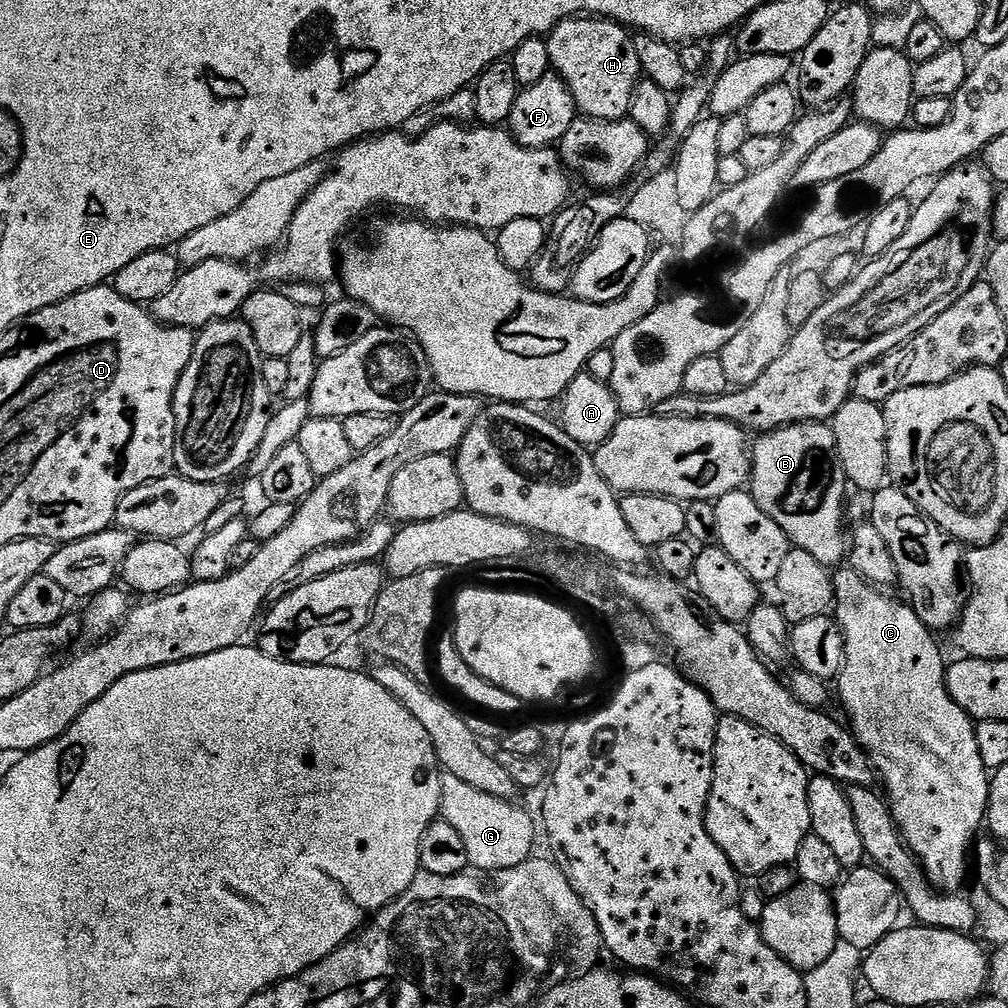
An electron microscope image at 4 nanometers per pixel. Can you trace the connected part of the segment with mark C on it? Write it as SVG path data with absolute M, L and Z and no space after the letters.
M848 566L841 567L835 573L832 585L836 591L834 619L840 626L840 633L844 635L844 659L838 677L838 685L840 684L840 700L844 703L845 714L848 715L849 721L847 720L847 723L850 725L850 731L864 748L864 753L871 758L872 767L876 769L882 784L884 780L885 789L883 788L883 791L886 793L888 807L892 809L894 822L898 826L900 835L904 838L904 843L916 855L916 860L923 868L924 875L928 877L928 883L944 894L959 893L968 872L970 876L970 853L981 835L981 833L979 834L980 828L982 832L985 827L988 814L990 770L982 762L982 754L978 754L976 724L972 717L966 714L966 710L962 710L962 706L958 706L958 702L954 702L954 698L950 698L950 690L946 679L946 659L944 660L939 646L936 645L935 638L932 637L935 636L933 629L927 628L922 622L922 618L918 618L918 614L912 609L911 603L905 602L903 599L901 599L902 601L895 600L894 597L888 596L892 594L887 591L872 587Z

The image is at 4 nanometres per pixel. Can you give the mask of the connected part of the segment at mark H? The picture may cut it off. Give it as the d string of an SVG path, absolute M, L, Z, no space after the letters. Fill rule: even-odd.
M573 18L563 20L546 37L550 50L551 71L564 80L576 103L577 113L590 120L622 120L631 113L636 85L642 71L635 49L634 36L624 25L603 18Z

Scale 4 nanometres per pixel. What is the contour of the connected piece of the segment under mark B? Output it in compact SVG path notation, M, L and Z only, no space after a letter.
M831 423L791 424L757 440L760 441L757 444L755 441L750 448L750 491L754 502L782 526L791 547L806 550L806 554L829 570L843 565L850 552L846 528L844 532L846 481Z

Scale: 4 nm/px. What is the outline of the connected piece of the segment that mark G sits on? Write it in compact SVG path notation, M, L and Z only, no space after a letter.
M441 771L440 781L442 782L442 798L440 799L440 816L450 826L454 826L454 831L462 838L466 845L466 858L469 865L477 872L501 872L510 870L514 866L522 866L522 862L533 859L532 847L536 844L536 832L538 836L538 824L532 821L532 816L524 808L519 808L519 803L503 800L494 794L482 794L482 790L474 790L474 786L469 786L454 774Z

